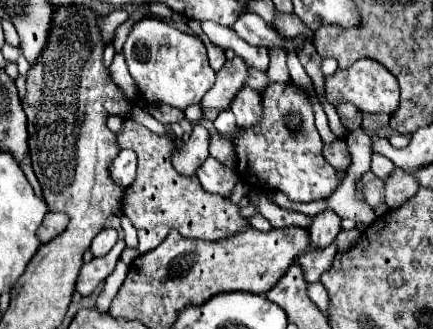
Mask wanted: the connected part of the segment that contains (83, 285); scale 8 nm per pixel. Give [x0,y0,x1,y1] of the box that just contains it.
[76,237,126,297]

